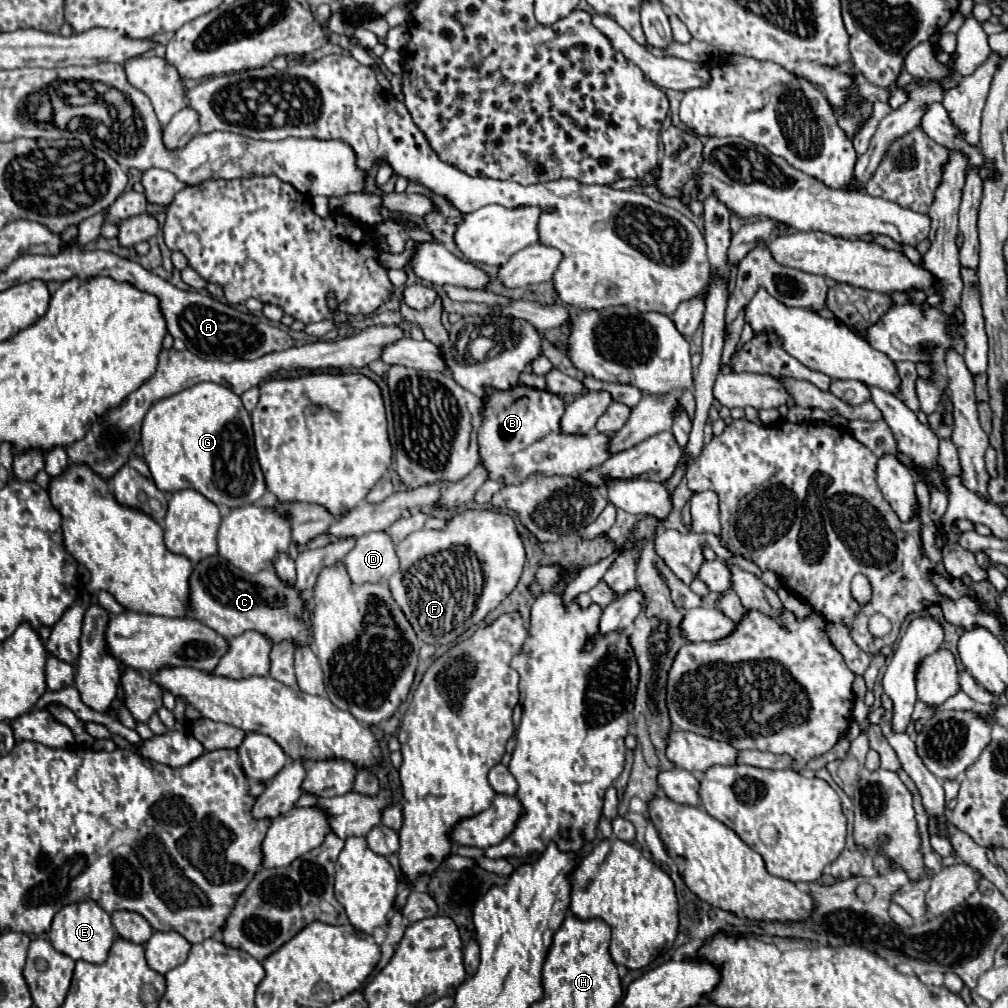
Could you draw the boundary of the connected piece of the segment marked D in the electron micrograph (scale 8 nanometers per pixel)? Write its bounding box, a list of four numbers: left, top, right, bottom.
[345,532,399,584]

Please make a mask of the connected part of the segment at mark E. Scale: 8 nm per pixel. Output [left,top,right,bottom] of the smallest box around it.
[49,900,115,964]

